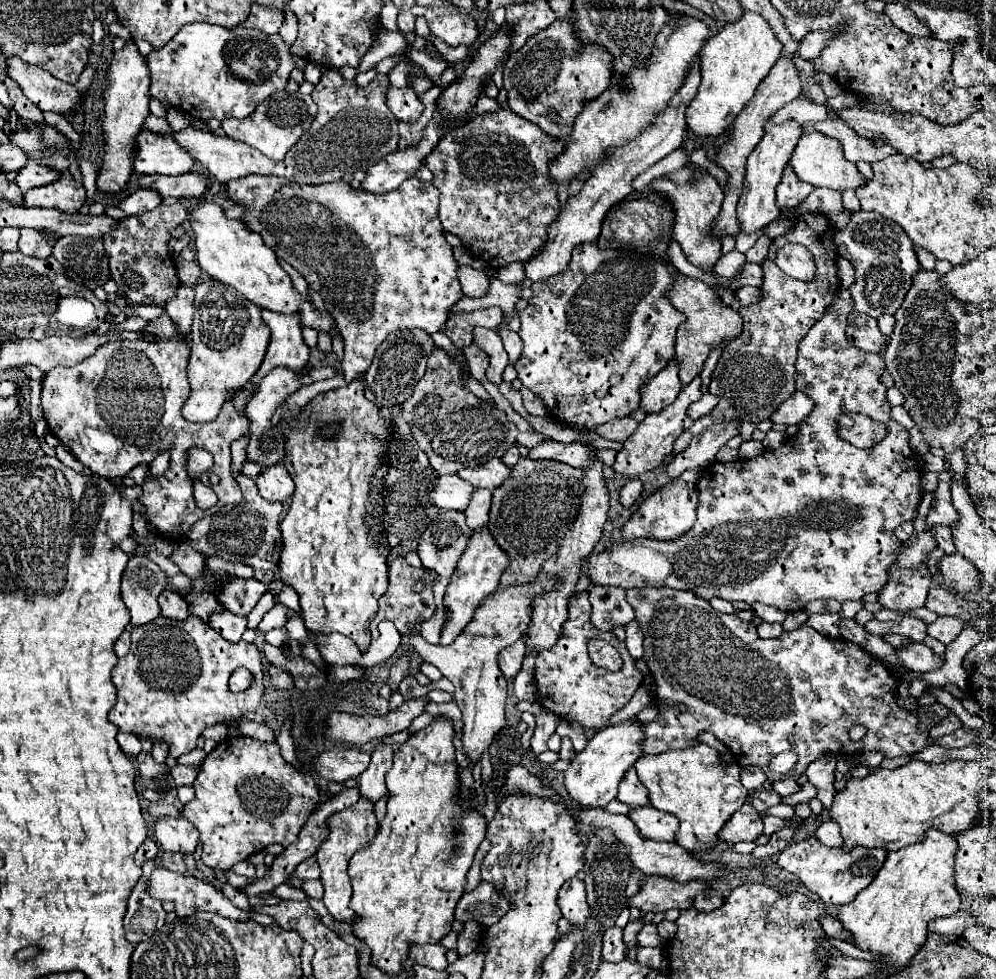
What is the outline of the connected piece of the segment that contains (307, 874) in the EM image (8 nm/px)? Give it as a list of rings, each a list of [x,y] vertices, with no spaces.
[[[315,855],[307,857],[305,861],[301,861],[301,863],[297,865],[295,873],[297,873],[297,877],[303,879],[303,881],[305,881],[305,879],[319,879],[319,865],[317,865],[317,861],[315,861]]]

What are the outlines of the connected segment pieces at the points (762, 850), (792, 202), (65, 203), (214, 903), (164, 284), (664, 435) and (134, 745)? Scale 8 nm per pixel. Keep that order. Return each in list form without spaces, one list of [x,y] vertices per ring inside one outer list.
[[[771,837],[771,839],[769,839],[769,843],[759,845],[759,847],[755,847],[755,849],[753,849],[753,857],[757,857],[757,859],[767,859],[767,857],[771,857],[771,855],[779,853],[779,851],[783,851],[783,849],[773,849],[773,837]]]
[[[787,165],[783,171],[783,179],[777,187],[777,205],[779,207],[797,207],[811,191],[813,191],[813,185],[801,181],[793,173],[793,169]]]
[[[69,173],[53,181],[53,185],[33,187],[25,191],[23,197],[25,197],[25,201],[21,201],[23,207],[47,207],[63,213],[77,213],[87,199],[83,183],[75,181]]]
[[[163,867],[153,869],[153,879],[149,883],[149,893],[159,901],[173,901],[175,913],[181,917],[191,915],[193,911],[213,911],[231,919],[247,919],[249,915],[237,909],[223,891],[213,885],[199,881],[195,877],[185,877],[181,873],[167,871]]]
[[[183,203],[175,205],[159,205],[141,217],[125,217],[117,223],[113,233],[105,233],[103,245],[109,255],[111,279],[117,283],[119,291],[131,303],[155,303],[165,305],[171,301],[179,287],[179,277],[175,265],[167,251],[167,241],[171,239],[171,231],[179,227],[187,219],[187,209]]]
[[[697,375],[689,385],[685,385],[679,393],[679,397],[675,399],[673,405],[665,407],[663,411],[657,411],[657,413],[647,413],[645,419],[639,423],[639,427],[635,429],[635,433],[625,439],[623,443],[623,449],[617,453],[617,459],[613,463],[613,469],[625,477],[639,477],[641,473],[657,467],[665,455],[671,453],[677,437],[683,433],[683,419],[687,417],[687,407],[701,399],[703,391],[701,391],[701,377]]]
[[[117,733],[117,743],[131,757],[141,753],[141,741],[137,737],[133,737],[131,733]]]

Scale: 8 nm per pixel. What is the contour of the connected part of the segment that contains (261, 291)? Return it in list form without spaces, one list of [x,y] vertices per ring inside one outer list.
[[[213,201],[201,203],[189,213],[189,225],[193,231],[193,243],[197,249],[199,267],[207,271],[211,277],[235,287],[251,303],[263,309],[271,309],[277,313],[299,311],[303,327],[313,327],[317,331],[329,331],[333,327],[331,317],[321,315],[313,307],[313,303],[309,303],[293,289],[289,275],[279,267],[275,253],[261,241],[261,235],[249,233],[249,229],[245,229],[245,225],[241,225],[241,221],[237,219],[227,219],[221,205]]]

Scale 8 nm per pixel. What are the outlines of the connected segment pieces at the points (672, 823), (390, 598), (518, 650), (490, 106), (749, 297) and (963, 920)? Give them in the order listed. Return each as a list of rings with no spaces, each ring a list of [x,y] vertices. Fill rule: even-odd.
[[[653,807],[631,809],[629,817],[633,819],[643,837],[653,841],[675,841],[675,833],[679,829],[677,817]]]
[[[403,557],[395,559],[389,565],[389,589],[385,591],[385,595],[379,597],[379,611],[377,611],[377,615],[373,619],[373,623],[369,625],[371,627],[371,637],[373,639],[379,637],[377,623],[383,621],[383,619],[393,621],[403,639],[409,639],[417,631],[419,623],[429,621],[435,615],[435,609],[437,609],[437,605],[433,601],[433,581],[437,581],[437,577],[433,577],[433,573],[429,573],[429,569],[425,569],[425,567],[411,567]],[[419,581],[425,583],[425,589],[421,593],[415,593],[413,587]]]
[[[523,639],[515,641],[515,645],[509,645],[509,647],[505,647],[505,649],[499,653],[499,669],[501,669],[501,673],[503,673],[507,679],[515,677],[515,675],[521,671],[523,655],[525,655],[525,641],[523,641]]]
[[[483,95],[483,97],[479,97],[479,101],[477,101],[477,107],[475,107],[473,115],[479,115],[479,113],[487,113],[487,111],[497,111],[497,109],[499,109],[497,101],[495,101],[495,99],[489,99],[487,95]]]
[[[741,287],[741,289],[737,289],[737,299],[741,301],[743,307],[755,305],[755,303],[761,301],[761,289],[755,289],[755,287]]]
[[[959,909],[955,915],[949,917],[949,923],[931,923],[929,931],[939,935],[961,935],[969,925],[975,925],[975,917],[965,909]]]

